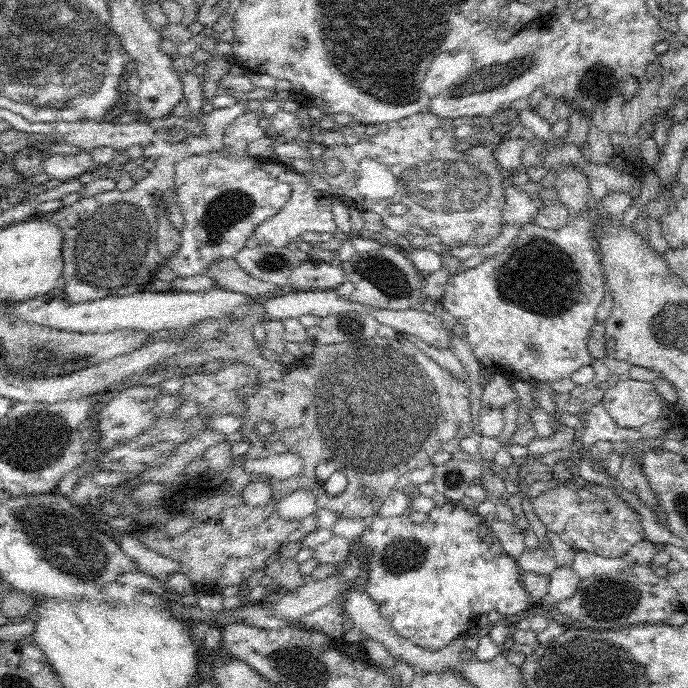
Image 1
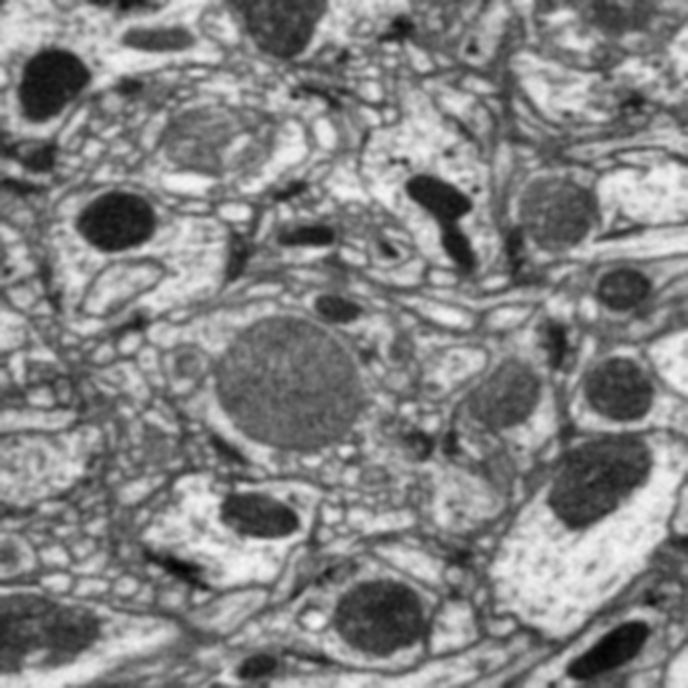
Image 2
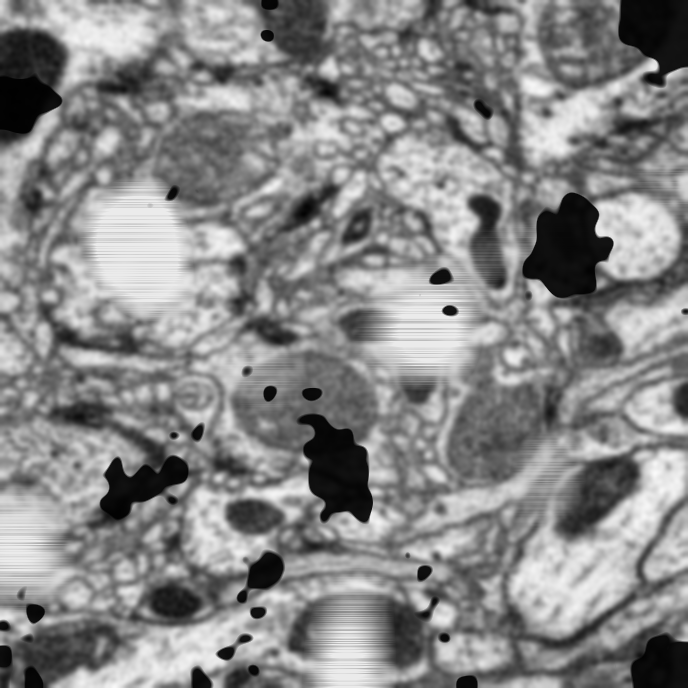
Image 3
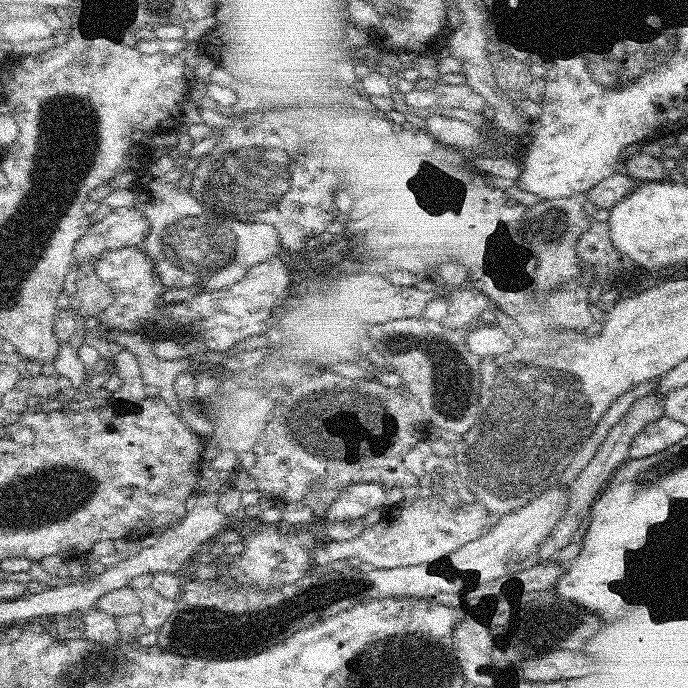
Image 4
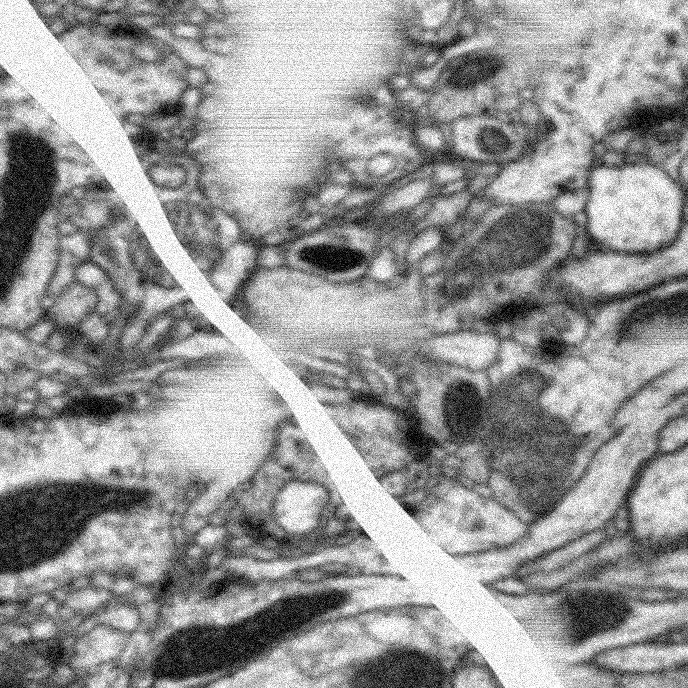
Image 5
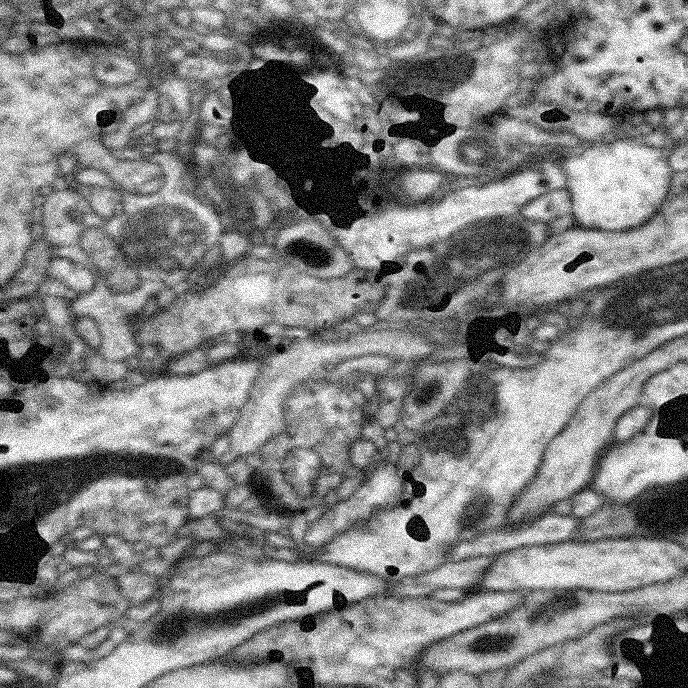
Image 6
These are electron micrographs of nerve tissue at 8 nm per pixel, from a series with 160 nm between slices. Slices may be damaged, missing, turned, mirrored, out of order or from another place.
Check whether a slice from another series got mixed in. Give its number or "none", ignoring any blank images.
none

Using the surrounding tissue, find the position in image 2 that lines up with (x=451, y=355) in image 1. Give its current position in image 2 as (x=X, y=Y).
(x=205, y=313)

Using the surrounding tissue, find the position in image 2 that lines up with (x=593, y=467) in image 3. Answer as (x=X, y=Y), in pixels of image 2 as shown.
(x=615, y=432)

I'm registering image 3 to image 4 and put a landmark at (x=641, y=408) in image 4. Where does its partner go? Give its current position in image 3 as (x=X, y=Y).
(x=596, y=410)

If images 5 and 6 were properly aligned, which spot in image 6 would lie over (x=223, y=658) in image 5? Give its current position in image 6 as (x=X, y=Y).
(x=218, y=631)

